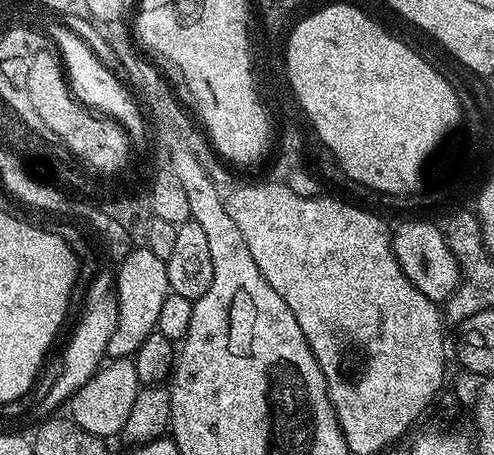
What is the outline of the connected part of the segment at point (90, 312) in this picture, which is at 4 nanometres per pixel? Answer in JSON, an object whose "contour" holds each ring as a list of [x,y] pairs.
{"contour":[[[115,275],[96,278],[92,289],[88,291],[84,311],[75,323],[76,328],[64,352],[64,366],[60,376],[51,384],[48,394],[39,402],[36,412],[39,419],[47,419],[53,415],[63,403],[71,399],[72,395],[81,389],[102,366],[105,359],[110,338],[117,328],[117,298],[115,290]]]}

